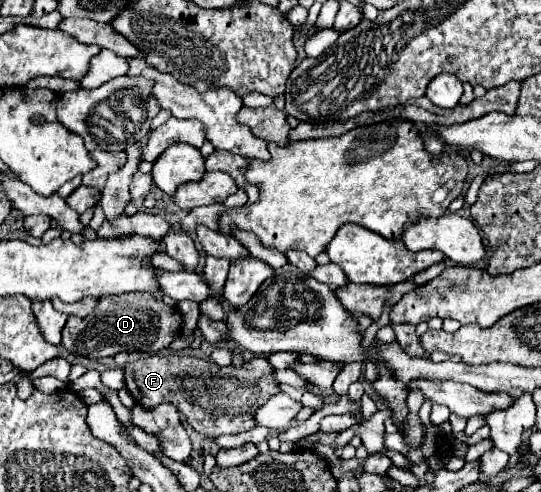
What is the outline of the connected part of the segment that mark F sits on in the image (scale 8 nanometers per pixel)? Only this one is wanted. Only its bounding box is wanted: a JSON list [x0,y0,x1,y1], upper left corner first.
[125,351,281,437]

